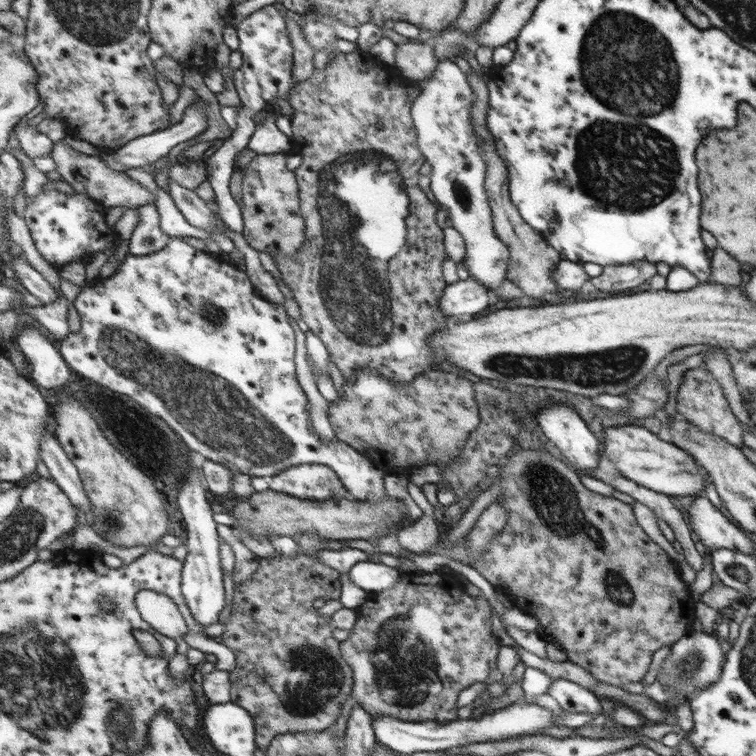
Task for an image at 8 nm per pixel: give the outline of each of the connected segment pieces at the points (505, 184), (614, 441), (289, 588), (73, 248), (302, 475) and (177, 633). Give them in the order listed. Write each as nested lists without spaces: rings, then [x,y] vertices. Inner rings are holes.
[[[470,71],[468,76],[468,83],[475,95],[475,102],[473,110],[471,111],[473,124],[475,130],[482,137],[483,156],[487,161],[488,169],[486,171],[486,178],[484,182],[484,190],[488,195],[488,203],[490,203],[490,211],[493,216],[493,228],[496,236],[508,245],[510,249],[510,262],[508,278],[510,282],[514,282],[518,288],[521,288],[524,295],[528,298],[544,298],[549,294],[558,294],[560,287],[558,283],[552,279],[552,272],[556,268],[556,264],[563,258],[560,253],[547,243],[536,230],[533,230],[520,216],[517,208],[512,204],[510,198],[510,178],[508,178],[508,171],[504,162],[498,157],[494,147],[494,138],[488,133],[486,129],[485,119],[487,112],[488,94],[491,89],[488,86],[487,79],[478,76],[475,71]]]
[[[630,422],[622,428],[608,428],[603,434],[605,442],[600,448],[602,457],[608,457],[624,477],[654,492],[682,500],[693,499],[695,494],[706,490],[707,471],[696,462],[696,458],[692,458],[688,450],[684,452],[680,446],[676,448],[674,444],[658,440],[656,434]]]
[[[275,553],[274,558],[259,558],[258,562],[260,567],[257,572],[249,580],[236,586],[233,604],[227,609],[230,620],[227,624],[224,624],[225,632],[220,638],[224,639],[223,645],[228,646],[234,652],[237,663],[229,676],[231,682],[230,702],[240,706],[254,718],[256,731],[258,732],[255,736],[255,745],[266,752],[269,748],[269,743],[278,734],[333,730],[334,725],[338,724],[338,720],[342,720],[342,708],[346,708],[346,701],[353,701],[354,699],[350,696],[350,691],[354,691],[354,678],[352,669],[346,663],[346,660],[342,658],[342,650],[340,650],[341,642],[334,639],[334,622],[332,622],[330,616],[328,619],[324,619],[322,618],[322,612],[318,612],[321,603],[341,598],[342,574],[324,565],[320,558],[313,558],[311,555],[306,554],[290,558],[290,556],[284,556],[284,554],[279,553],[276,556]]]
[[[46,188],[26,210],[25,217],[40,254],[52,266],[61,269],[68,264],[82,264],[88,256],[110,250],[114,230],[110,228],[106,214],[108,207],[96,198]]]
[[[301,464],[270,476],[269,489],[302,500],[353,500],[333,468],[325,464]]]
[[[142,590],[135,597],[136,609],[144,622],[148,622],[159,634],[174,638],[177,654],[186,654],[190,646],[183,640],[187,635],[187,624],[173,602],[166,594]]]

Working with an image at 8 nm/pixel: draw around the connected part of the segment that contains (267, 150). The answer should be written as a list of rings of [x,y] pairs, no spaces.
[[[273,112],[268,113],[260,125],[255,125],[247,149],[256,154],[289,154],[294,151],[291,138],[280,132],[276,125],[278,116]]]

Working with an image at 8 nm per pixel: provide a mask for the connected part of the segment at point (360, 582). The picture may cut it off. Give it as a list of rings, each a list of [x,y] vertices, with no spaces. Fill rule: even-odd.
[[[360,561],[349,570],[347,578],[366,594],[374,594],[386,591],[388,586],[396,587],[400,583],[401,574],[382,563]]]

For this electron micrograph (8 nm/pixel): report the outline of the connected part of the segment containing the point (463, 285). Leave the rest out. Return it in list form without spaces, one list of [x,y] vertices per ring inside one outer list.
[[[468,277],[446,287],[446,294],[441,298],[441,308],[446,316],[470,316],[486,311],[492,303],[491,299],[491,291],[482,286],[480,280]]]

